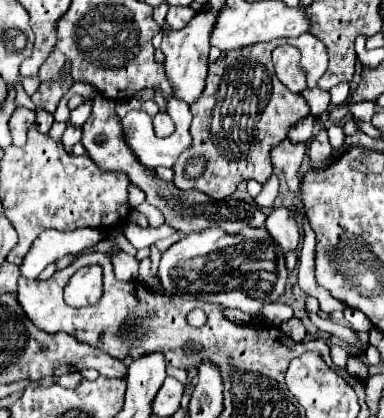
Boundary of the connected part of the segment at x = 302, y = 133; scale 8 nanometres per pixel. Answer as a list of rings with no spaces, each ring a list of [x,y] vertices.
[[[306,115],[304,119],[300,119],[296,125],[290,127],[288,137],[292,141],[308,141],[312,137],[312,127],[314,127],[314,117]]]

